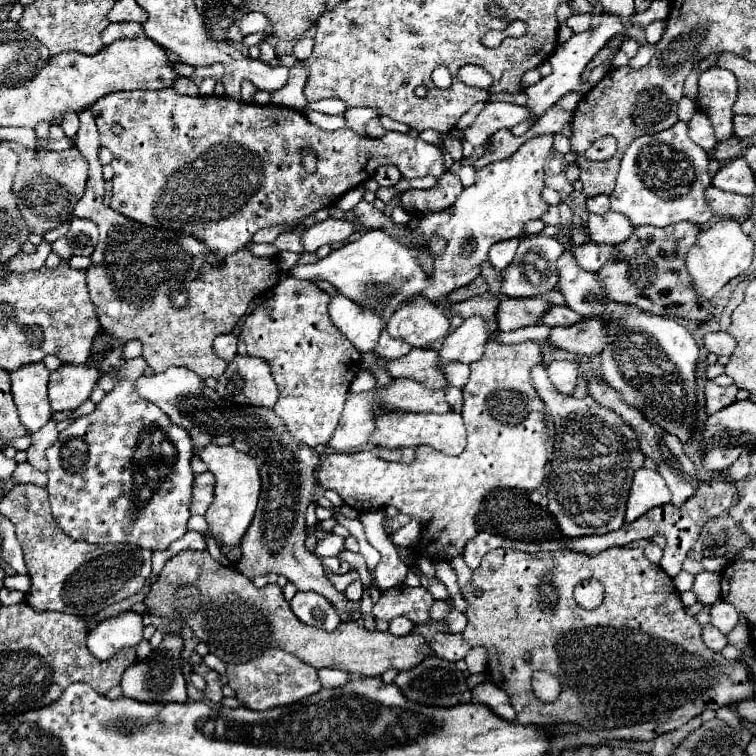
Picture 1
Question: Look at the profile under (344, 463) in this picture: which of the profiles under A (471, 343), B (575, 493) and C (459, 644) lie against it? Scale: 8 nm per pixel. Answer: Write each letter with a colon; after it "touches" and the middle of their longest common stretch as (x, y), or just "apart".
A: touches (483, 351)
B: touches (534, 385)
C: apart

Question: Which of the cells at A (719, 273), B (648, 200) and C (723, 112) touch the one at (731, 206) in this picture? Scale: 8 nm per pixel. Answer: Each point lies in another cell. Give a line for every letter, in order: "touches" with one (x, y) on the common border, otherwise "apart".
A: touches (732, 218)
B: touches (707, 200)
C: apart

